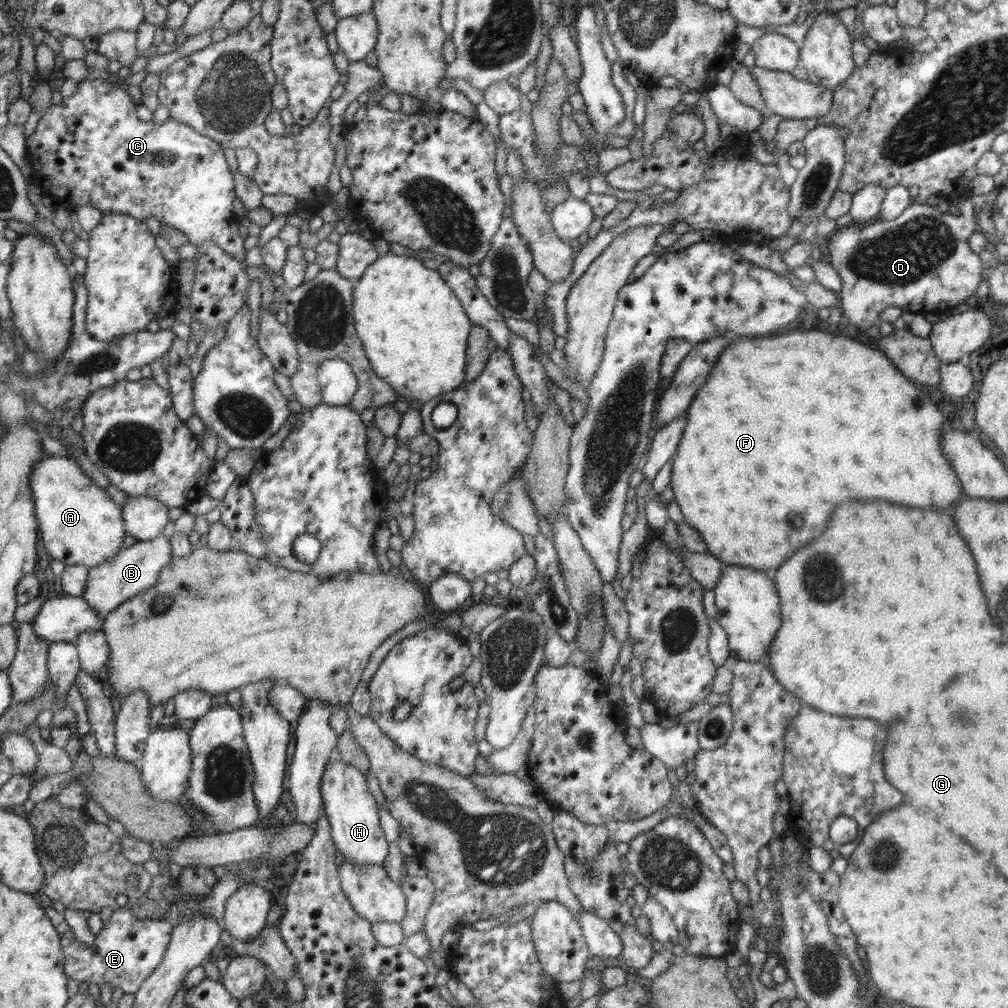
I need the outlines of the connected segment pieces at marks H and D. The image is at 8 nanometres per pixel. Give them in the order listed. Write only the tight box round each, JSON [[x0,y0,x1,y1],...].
[[320,756,390,865],[828,202,996,332]]

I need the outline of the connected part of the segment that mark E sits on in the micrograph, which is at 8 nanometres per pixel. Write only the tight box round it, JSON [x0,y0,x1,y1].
[43,906,172,994]

